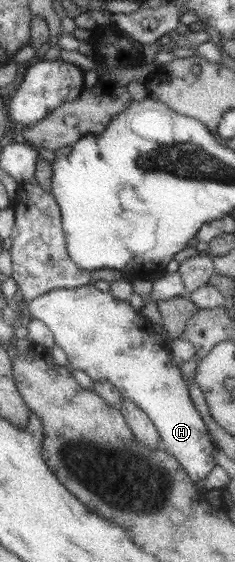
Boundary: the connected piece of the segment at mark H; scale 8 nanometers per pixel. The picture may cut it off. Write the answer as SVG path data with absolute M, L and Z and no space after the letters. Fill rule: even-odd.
M91 282L75 289L52 289L24 304L27 318L38 319L49 328L55 345L64 351L73 369L84 371L92 381L108 381L118 389L123 398L134 401L156 427L161 447L175 457L179 467L185 470L191 481L205 479L215 465L211 456L215 445L191 401L187 383L181 378L167 341L153 331L151 321L143 313L135 311L127 300L117 299L108 291L96 289Z

